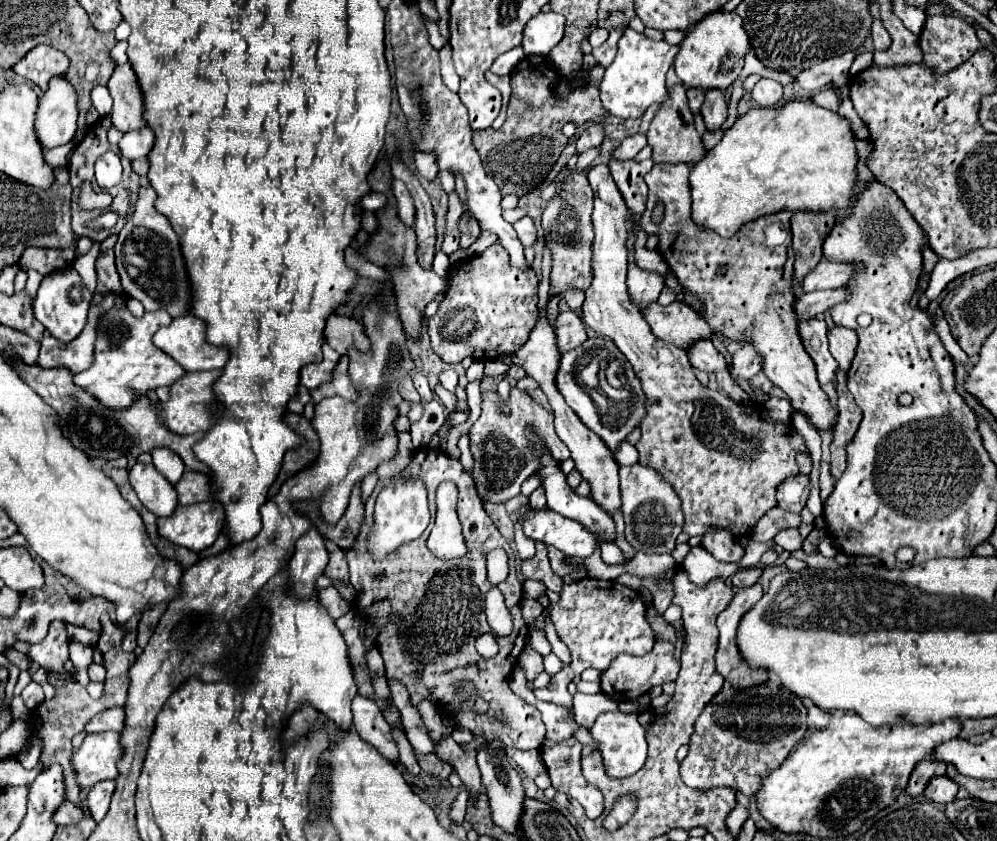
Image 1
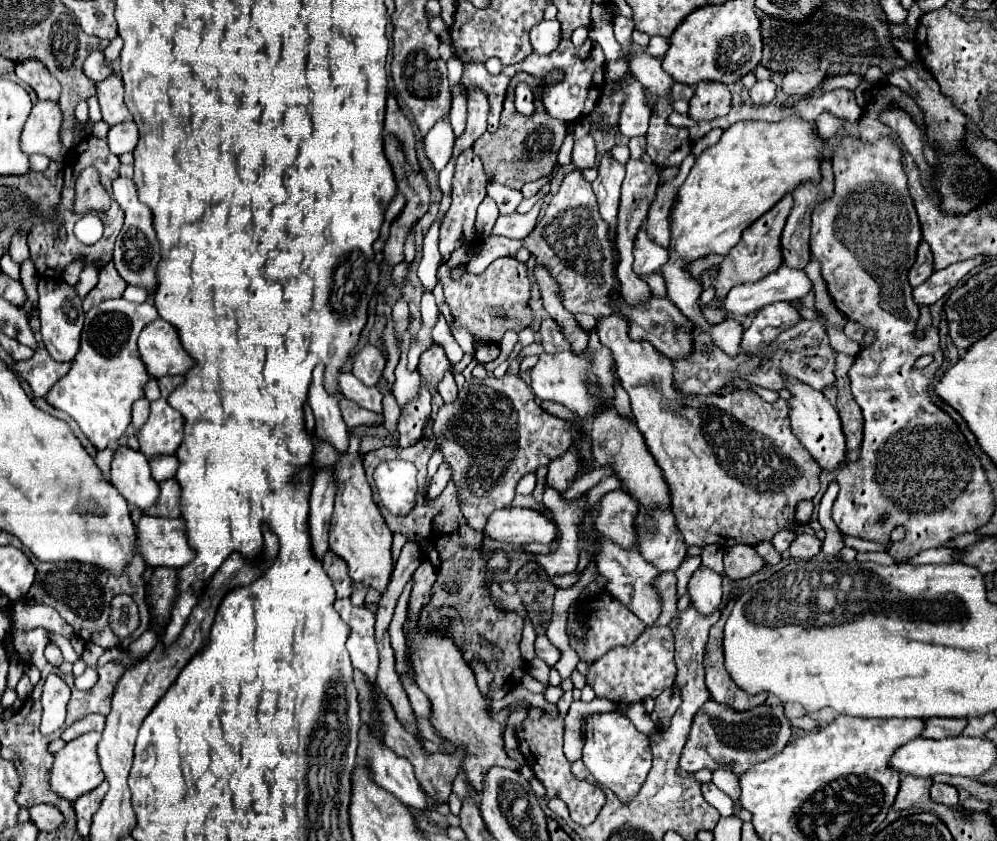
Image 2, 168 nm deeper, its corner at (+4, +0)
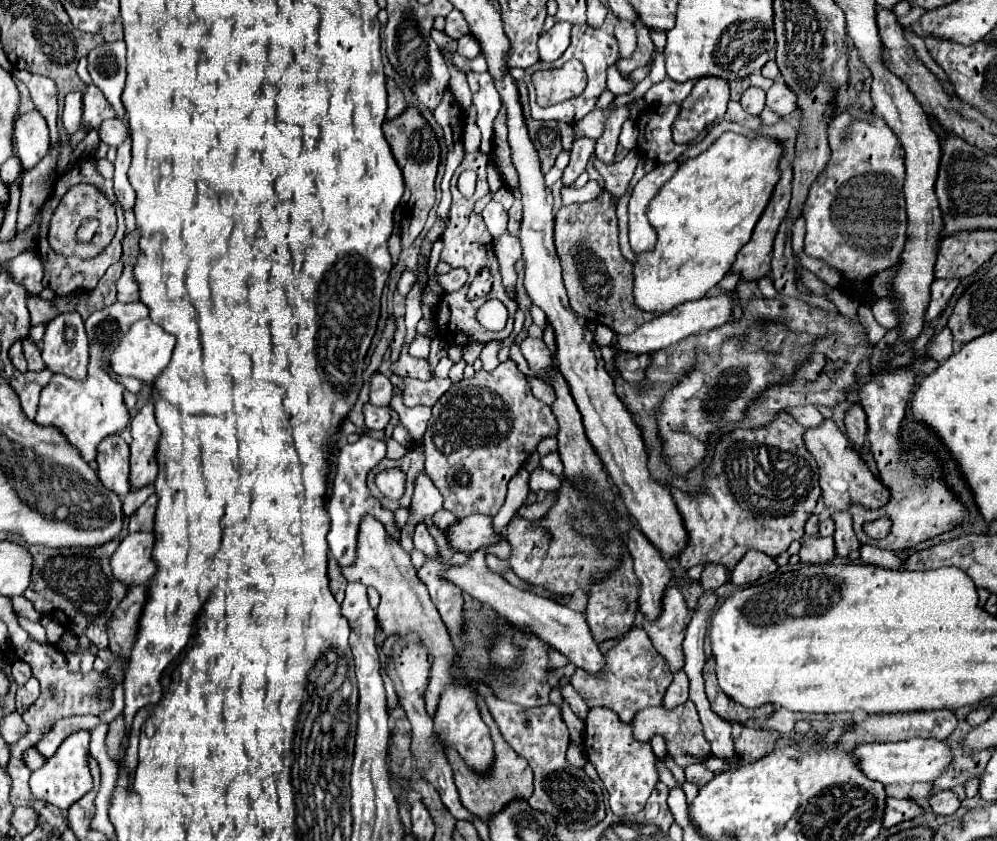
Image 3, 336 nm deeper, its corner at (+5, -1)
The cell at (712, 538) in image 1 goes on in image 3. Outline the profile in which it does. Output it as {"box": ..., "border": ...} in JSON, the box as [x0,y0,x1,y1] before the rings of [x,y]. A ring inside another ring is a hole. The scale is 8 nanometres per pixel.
{"box":[730,551,778,585],"border":[[[748,551],[732,569],[730,573],[730,583],[734,585],[750,585],[756,579],[776,571],[778,565],[774,563],[772,557],[768,557],[766,553],[760,551]]]}

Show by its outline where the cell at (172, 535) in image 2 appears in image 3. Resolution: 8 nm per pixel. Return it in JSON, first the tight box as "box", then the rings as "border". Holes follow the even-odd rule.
{"box":[112,533,156,585],"border":[[[128,533],[116,553],[112,555],[114,575],[128,585],[148,583],[156,575],[156,561],[152,561],[152,545],[156,543],[156,533]]]}

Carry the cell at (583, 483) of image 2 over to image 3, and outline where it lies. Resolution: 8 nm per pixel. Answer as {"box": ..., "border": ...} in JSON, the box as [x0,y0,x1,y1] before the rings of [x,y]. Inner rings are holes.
{"box":[517,492,556,521],"border":[[[549,492],[543,501],[536,502],[531,506],[526,506],[526,501],[524,501],[524,505],[522,505],[517,513],[529,521],[540,519],[554,506],[556,496],[556,492]]]}

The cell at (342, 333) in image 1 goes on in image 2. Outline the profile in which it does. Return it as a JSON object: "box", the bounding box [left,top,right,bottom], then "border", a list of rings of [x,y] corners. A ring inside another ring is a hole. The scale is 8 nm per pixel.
{"box":[353,344,385,388],"border":[[[367,344],[357,356],[353,356],[353,374],[365,386],[375,388],[377,382],[379,382],[379,378],[381,378],[383,368],[385,368],[385,358],[379,352],[379,348],[375,348],[371,344]]]}

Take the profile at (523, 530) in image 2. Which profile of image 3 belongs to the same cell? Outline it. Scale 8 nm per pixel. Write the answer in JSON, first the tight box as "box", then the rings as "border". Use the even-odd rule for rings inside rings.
{"box":[448,515,502,553],"border":[[[470,515],[466,519],[456,521],[448,531],[450,543],[456,551],[472,553],[480,547],[490,547],[500,543],[502,533],[496,533],[492,527],[492,517],[484,515]]]}

